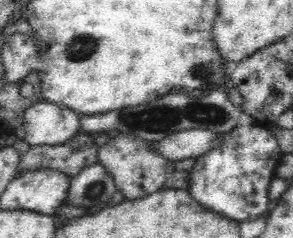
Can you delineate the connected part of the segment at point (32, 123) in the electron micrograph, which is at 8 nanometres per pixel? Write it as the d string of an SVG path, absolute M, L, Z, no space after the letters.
M46 101L29 105L23 114L25 140L31 146L66 143L79 130L80 115L62 104Z

